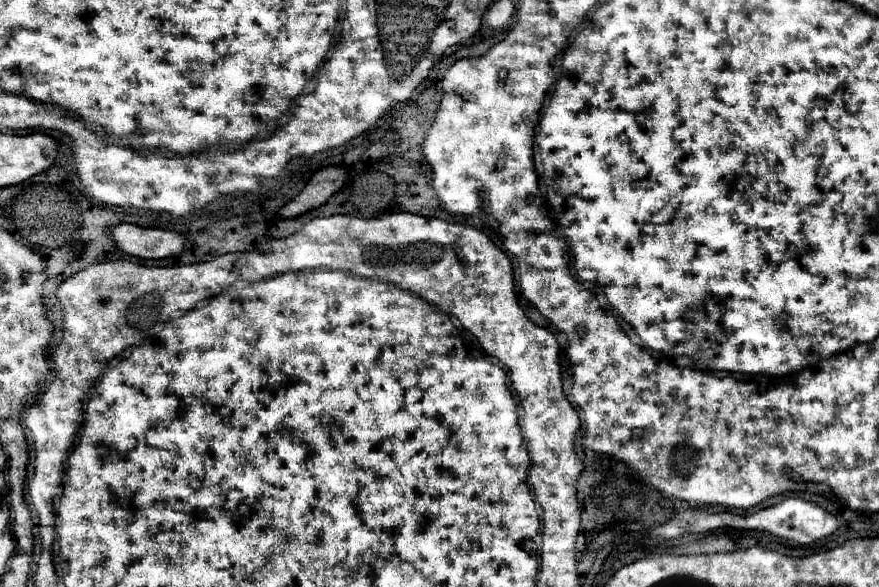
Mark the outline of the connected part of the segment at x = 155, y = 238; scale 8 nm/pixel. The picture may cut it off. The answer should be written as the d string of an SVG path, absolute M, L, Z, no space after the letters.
M135 224L115 226L111 238L123 254L147 260L169 258L183 250L183 238L179 234L159 228L139 228Z

